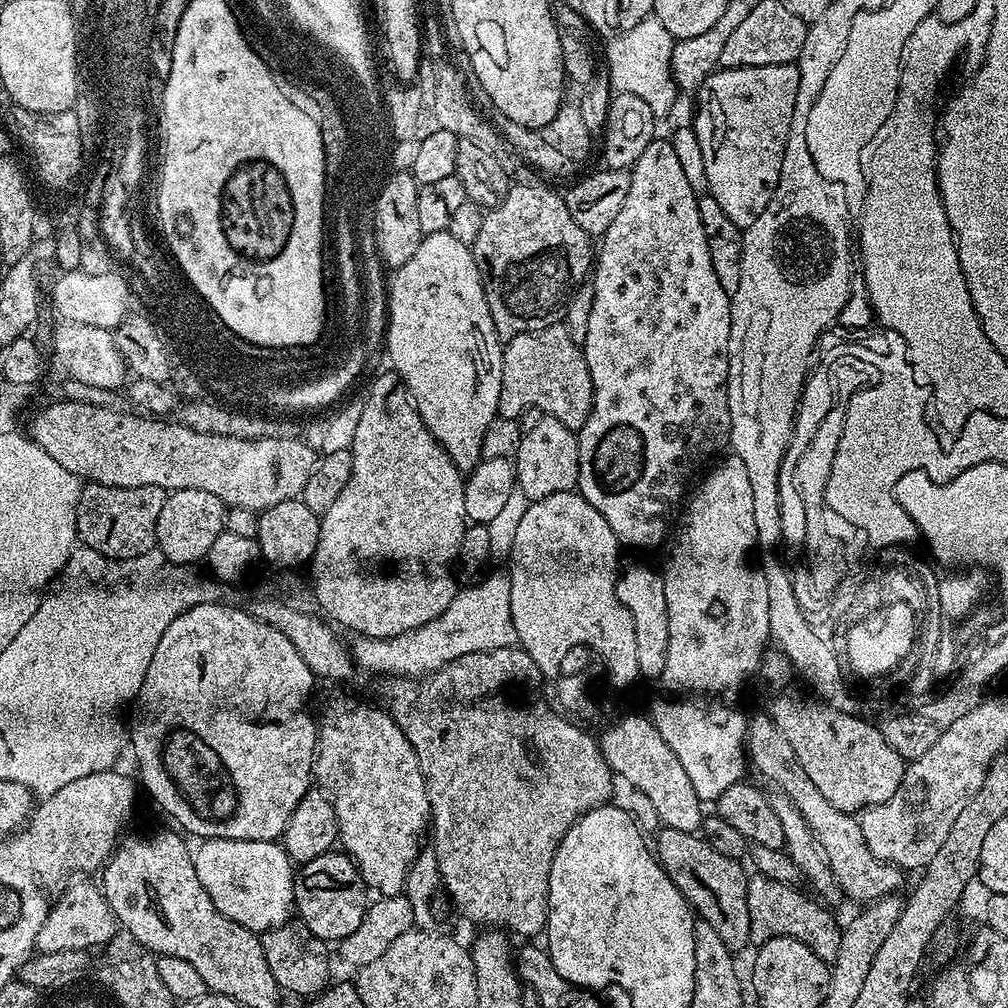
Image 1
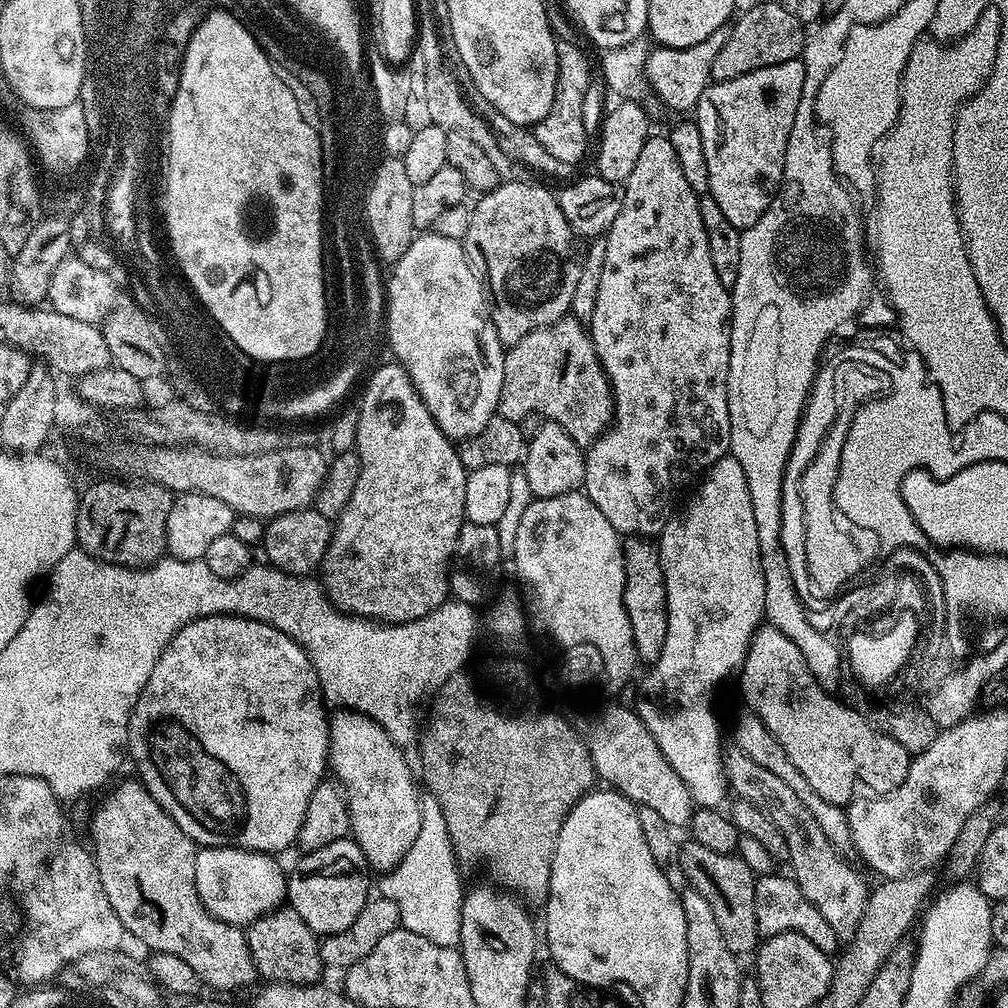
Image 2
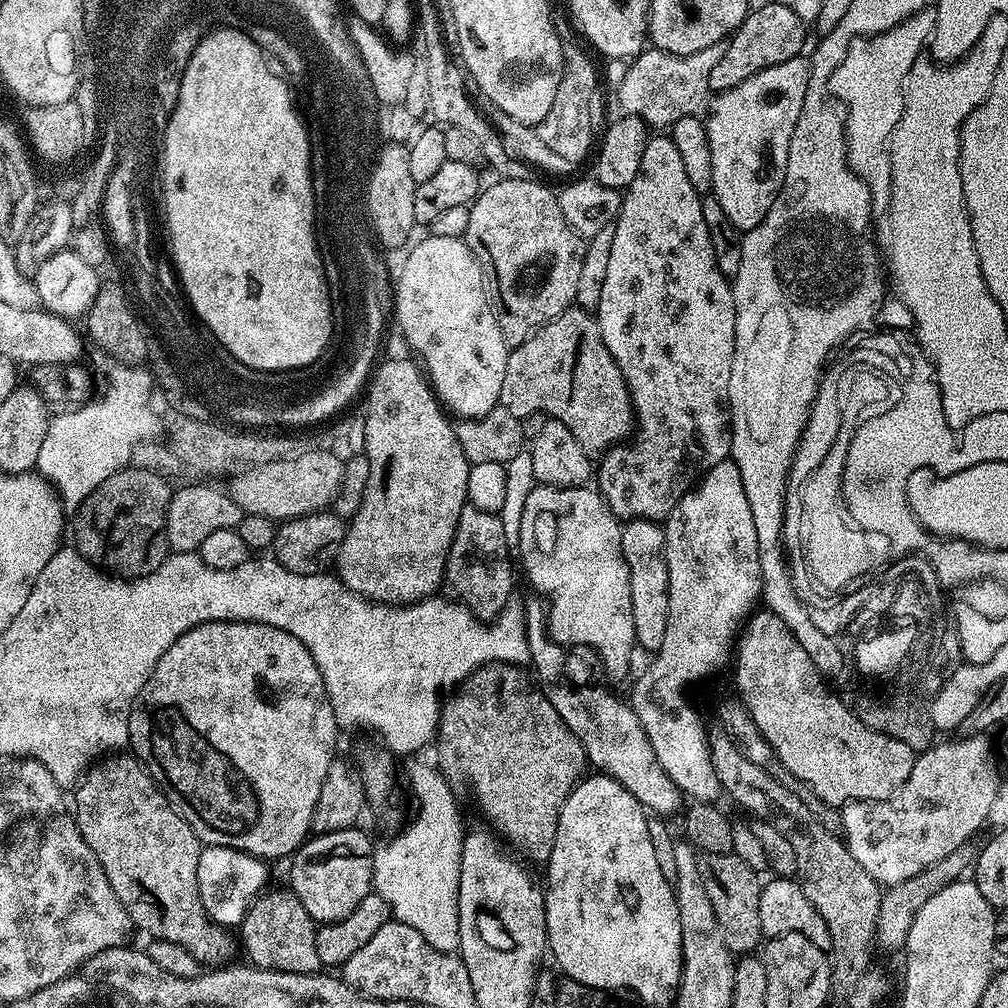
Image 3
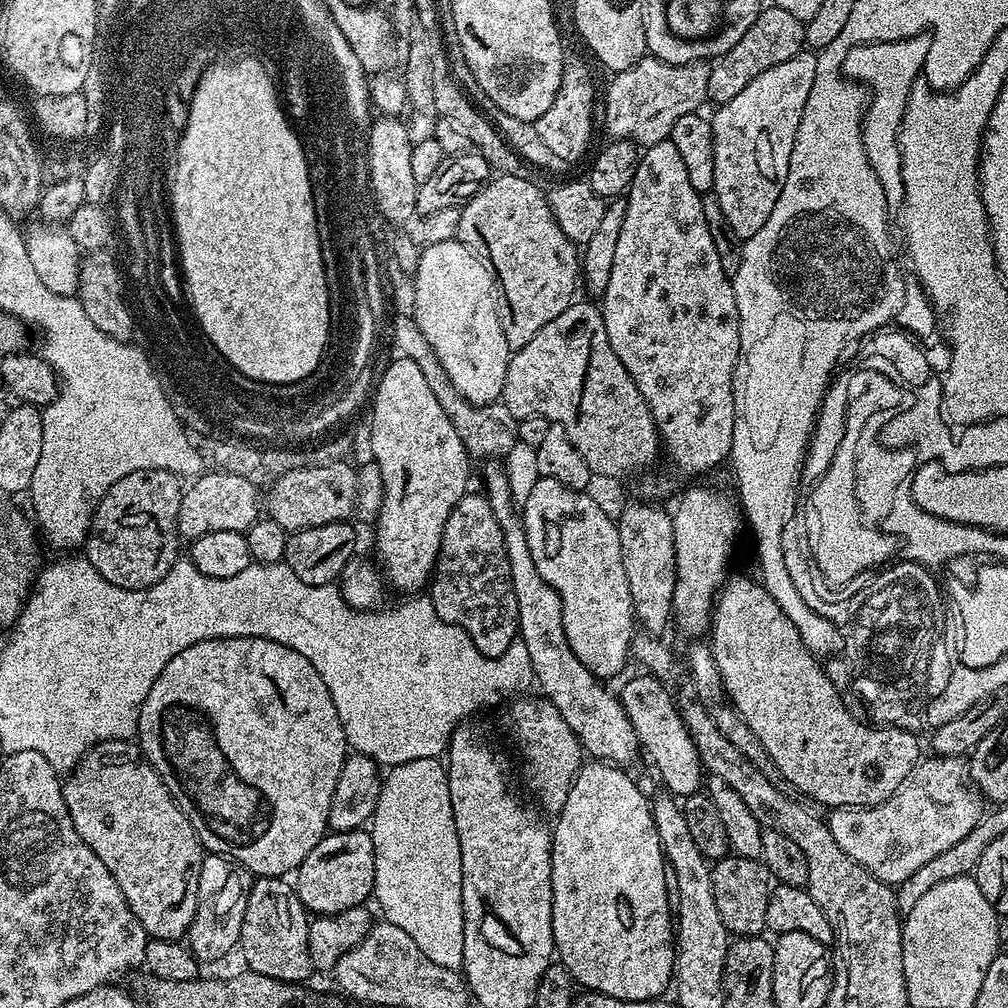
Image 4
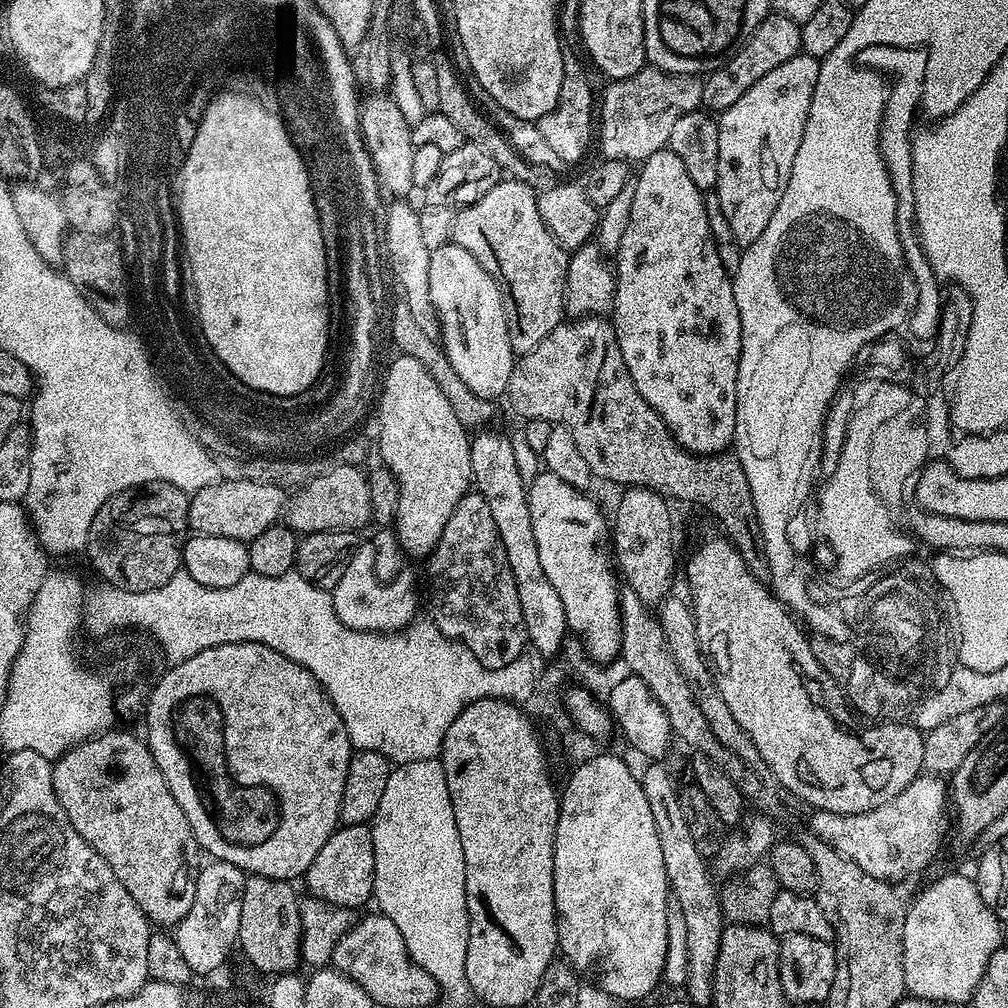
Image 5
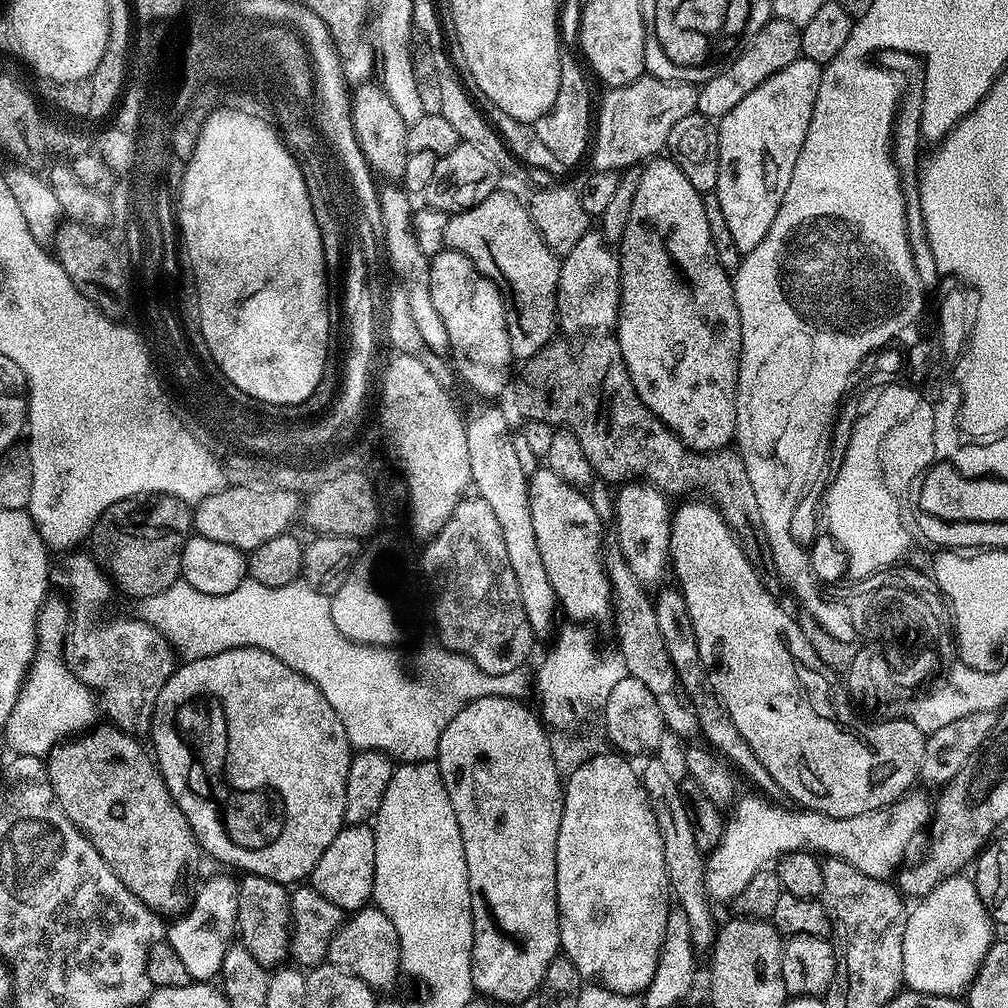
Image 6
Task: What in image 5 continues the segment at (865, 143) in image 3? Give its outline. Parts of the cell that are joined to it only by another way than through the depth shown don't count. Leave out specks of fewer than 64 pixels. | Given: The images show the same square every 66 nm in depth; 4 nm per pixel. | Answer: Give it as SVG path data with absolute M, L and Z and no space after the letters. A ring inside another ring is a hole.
M875 44L859 52L857 63L863 67L894 76L891 81L888 104L884 108L884 118L880 127L880 152L883 154L891 184L900 184L900 168L913 167L912 135L914 116L923 101L927 49L922 46L914 48L895 47L892 44Z

